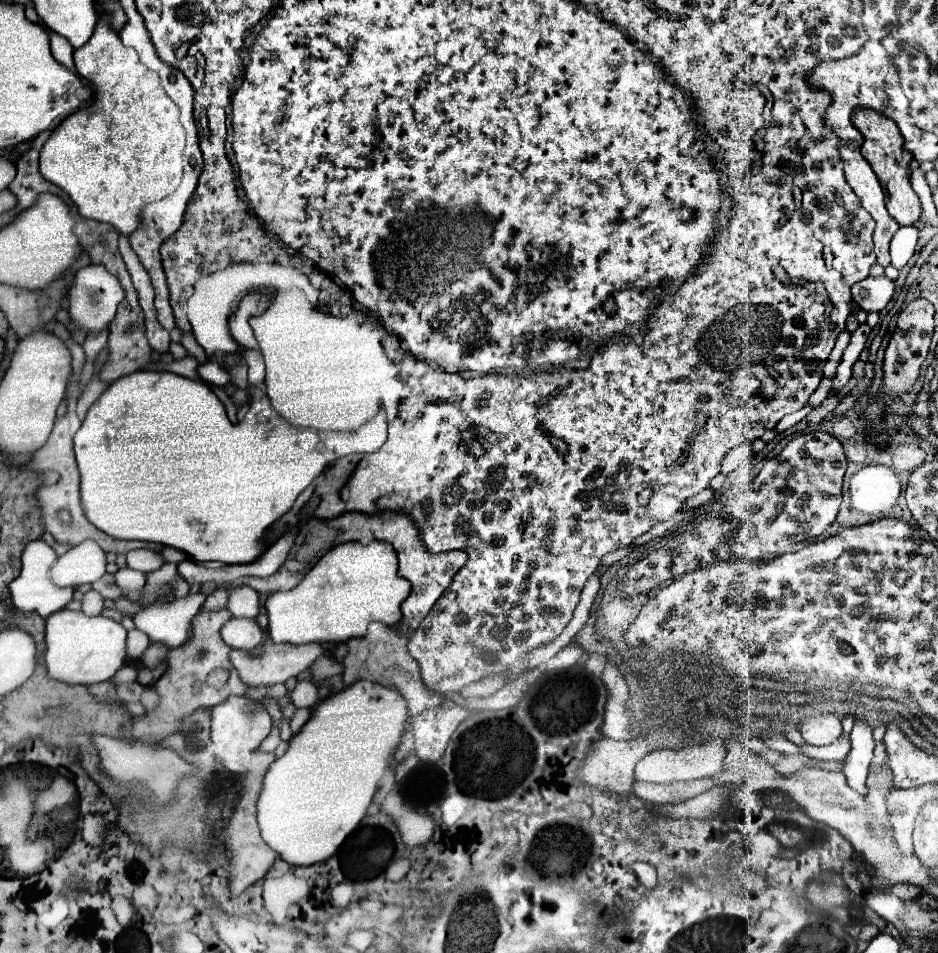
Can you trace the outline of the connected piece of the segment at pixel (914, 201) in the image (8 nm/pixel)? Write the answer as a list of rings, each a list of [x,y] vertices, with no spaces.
[[[857,108],[851,116],[853,126],[863,134],[863,146],[861,146],[861,154],[863,158],[871,164],[873,172],[877,174],[885,194],[887,194],[887,210],[889,214],[901,224],[915,224],[919,220],[921,214],[921,206],[919,206],[919,198],[913,192],[911,184],[909,184],[909,162],[913,160],[913,156],[903,150],[903,136],[897,128],[897,124],[893,120],[889,120],[887,116],[881,116],[879,112],[873,112],[869,108]]]

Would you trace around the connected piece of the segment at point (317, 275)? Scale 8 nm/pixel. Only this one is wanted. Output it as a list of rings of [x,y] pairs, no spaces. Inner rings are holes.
[[[315,270],[315,272],[309,272],[309,278],[321,290],[321,294],[319,294],[319,310],[321,312],[335,314],[335,312],[339,312],[339,308],[345,302],[351,302],[351,294],[347,290],[343,290],[341,286],[337,286],[329,274]]]

